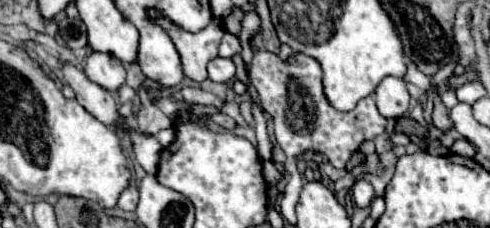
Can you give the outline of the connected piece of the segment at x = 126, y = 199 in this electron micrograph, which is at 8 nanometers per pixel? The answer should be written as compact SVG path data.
M129 185L129 187L125 187L125 189L123 189L123 193L121 193L121 197L119 197L117 207L119 207L119 209L123 209L123 211L135 211L137 201L139 201L139 191L137 191L137 187L135 187L135 185Z

